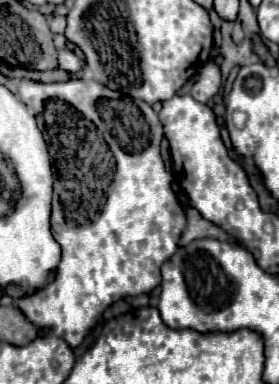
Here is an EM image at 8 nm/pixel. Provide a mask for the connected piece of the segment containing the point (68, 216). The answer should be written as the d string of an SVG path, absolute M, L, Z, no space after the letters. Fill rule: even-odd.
M25 79L19 83L17 93L21 101L33 109L49 147L55 175L51 233L61 245L61 261L55 279L47 289L37 289L17 299L17 307L35 327L57 333L75 349L97 325L107 307L127 295L135 297L139 291L151 293L161 283L159 269L177 251L177 241L185 227L185 213L171 189L173 177L165 171L159 153L163 125L149 103L85 79L71 79L65 83L35 83Z

